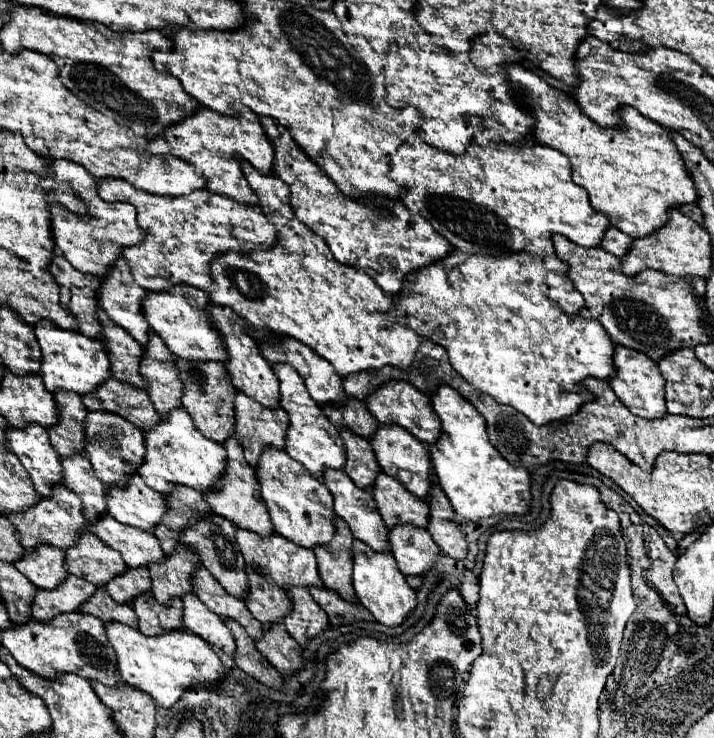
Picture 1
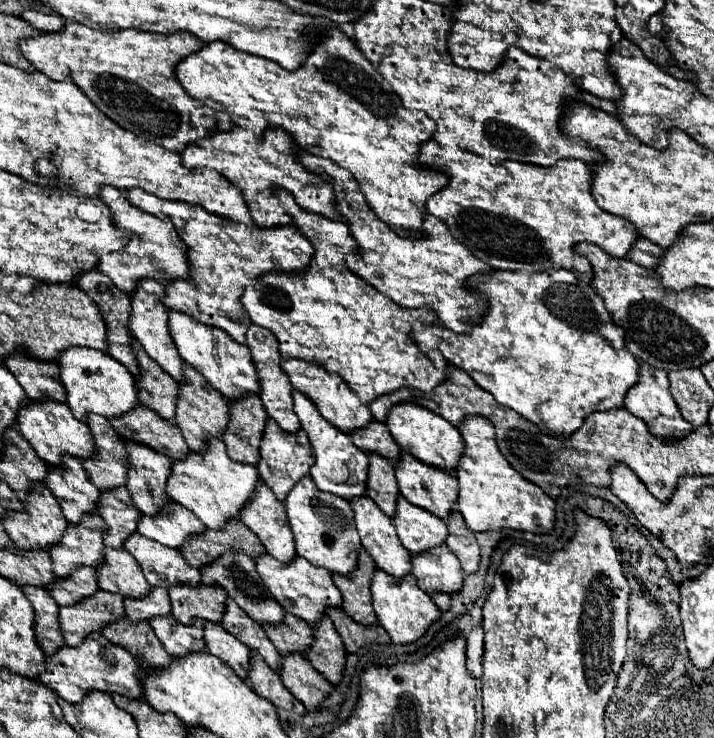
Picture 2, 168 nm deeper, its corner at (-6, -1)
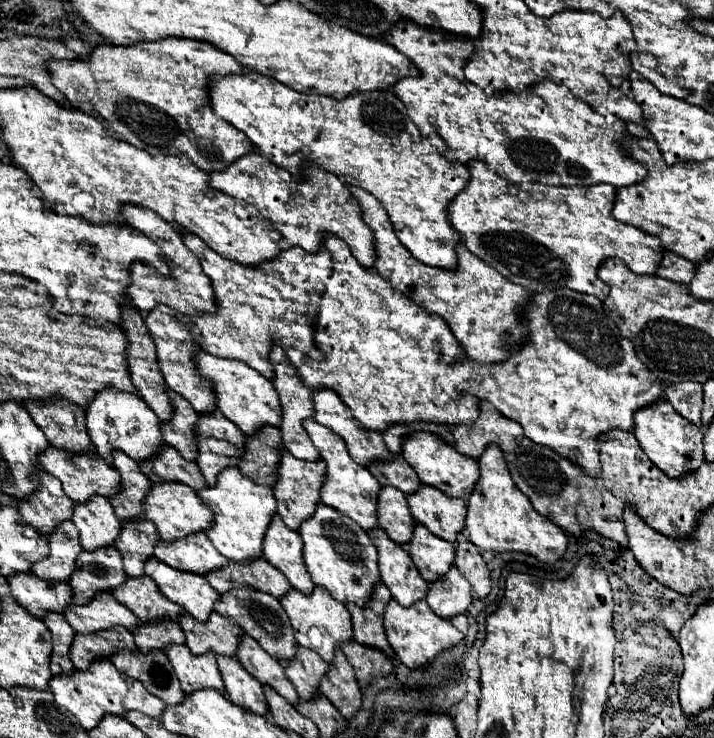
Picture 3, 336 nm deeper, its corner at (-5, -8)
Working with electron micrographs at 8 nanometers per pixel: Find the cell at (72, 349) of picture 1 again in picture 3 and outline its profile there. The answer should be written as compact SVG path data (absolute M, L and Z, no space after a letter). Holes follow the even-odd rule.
M105 388L95 396L95 400L89 404L85 414L87 414L87 430L97 448L97 454L103 456L111 466L113 466L111 450L123 450L129 458L141 462L143 458L151 458L151 454L155 454L159 446L163 446L163 438L159 438L161 420L139 396Z

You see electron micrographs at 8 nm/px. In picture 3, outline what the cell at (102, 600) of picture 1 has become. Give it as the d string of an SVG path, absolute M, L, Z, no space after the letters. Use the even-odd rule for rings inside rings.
M139 650L119 652L117 656L111 658L111 662L121 674L127 674L129 678L143 682L143 686L163 702L167 704L183 702L185 694L179 686L179 680L175 678L173 666L165 656L165 652L161 650L153 650L153 654L141 654Z

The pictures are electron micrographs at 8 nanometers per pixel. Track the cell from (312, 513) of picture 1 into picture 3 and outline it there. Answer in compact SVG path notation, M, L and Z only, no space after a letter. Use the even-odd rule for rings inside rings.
M319 504L315 514L301 524L299 534L305 544L303 556L313 582L325 588L337 602L355 602L357 606L367 606L367 598L371 598L375 582L381 582L377 548L367 532L355 526L351 518L339 514L335 508Z

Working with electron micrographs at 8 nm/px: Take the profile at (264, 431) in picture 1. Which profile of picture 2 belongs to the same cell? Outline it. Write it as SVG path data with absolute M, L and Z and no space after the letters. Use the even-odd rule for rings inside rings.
M266 419L262 443L260 443L260 461L258 461L258 471L264 483L274 491L274 495L284 501L288 491L298 483L304 475L308 475L308 469L312 465L312 449L308 443L308 437L304 435L304 429L298 429L296 433L288 433L280 429L280 425L274 419Z

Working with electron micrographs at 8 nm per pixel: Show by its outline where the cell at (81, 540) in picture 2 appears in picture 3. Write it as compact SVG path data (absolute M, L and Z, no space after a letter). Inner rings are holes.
M107 546L95 552L81 552L79 566L69 580L69 586L75 592L75 604L83 606L83 602L89 602L103 590L113 592L127 578L119 550L115 550L115 546Z

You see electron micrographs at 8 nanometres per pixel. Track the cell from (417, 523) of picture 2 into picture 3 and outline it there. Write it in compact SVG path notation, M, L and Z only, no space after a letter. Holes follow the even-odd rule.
M421 524L415 526L413 540L405 546L405 550L427 582L437 582L439 578L443 578L443 574L447 574L447 570L455 562L453 544L433 536Z

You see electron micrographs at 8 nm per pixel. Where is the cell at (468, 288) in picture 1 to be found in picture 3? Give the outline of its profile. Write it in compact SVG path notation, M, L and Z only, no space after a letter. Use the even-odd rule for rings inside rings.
M563 288L535 294L529 304L523 320L529 328L529 342L517 348L509 360L479 364L465 358L463 362L443 366L439 382L447 390L451 388L455 396L471 394L479 400L489 400L503 416L519 422L529 440L555 450L561 458L579 464L587 476L597 478L601 474L597 438L615 428L633 432L633 414L663 398L663 382L643 366L633 342L621 336L617 324L605 314L603 302L595 296Z

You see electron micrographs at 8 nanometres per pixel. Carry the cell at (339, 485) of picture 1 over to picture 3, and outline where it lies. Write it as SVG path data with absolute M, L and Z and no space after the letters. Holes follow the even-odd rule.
M383 528L369 532L369 538L379 550L379 570L385 586L401 606L411 606L427 596L429 584L421 578L405 548L391 542Z

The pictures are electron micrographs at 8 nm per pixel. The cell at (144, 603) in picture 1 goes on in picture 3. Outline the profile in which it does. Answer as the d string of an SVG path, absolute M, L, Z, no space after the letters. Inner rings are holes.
M169 646L165 654L171 660L185 694L193 694L195 690L203 688L213 688L227 694L213 654L195 656L191 654L191 650L187 650L187 646Z

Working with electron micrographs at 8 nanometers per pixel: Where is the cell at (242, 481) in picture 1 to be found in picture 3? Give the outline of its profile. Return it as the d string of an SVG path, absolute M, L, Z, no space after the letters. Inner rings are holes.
M279 516L271 520L265 534L263 558L281 570L295 590L311 594L315 588L307 574L307 566L303 566L303 542L299 542L299 534L289 530Z

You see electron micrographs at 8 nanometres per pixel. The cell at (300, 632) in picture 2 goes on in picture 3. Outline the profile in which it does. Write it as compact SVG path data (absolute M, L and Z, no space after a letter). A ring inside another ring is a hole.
M297 648L297 656L285 666L287 678L293 682L297 694L305 700L311 700L315 694L319 694L319 682L327 670L329 666L323 662L323 658L307 648Z

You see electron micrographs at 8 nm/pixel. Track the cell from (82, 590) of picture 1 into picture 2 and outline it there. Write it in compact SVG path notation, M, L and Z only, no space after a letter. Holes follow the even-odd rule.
M106 591L106 603L98 603L96 595L90 595L88 599L80 599L80 603L74 603L72 607L60 607L60 633L68 645L76 647L88 633L100 631L104 623L116 621L122 615L124 603L120 595Z

